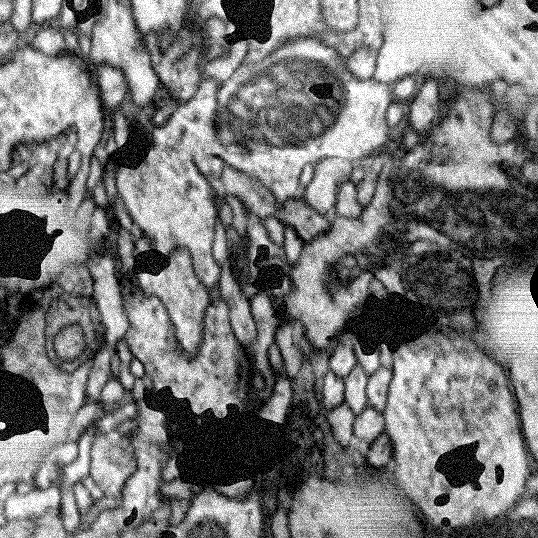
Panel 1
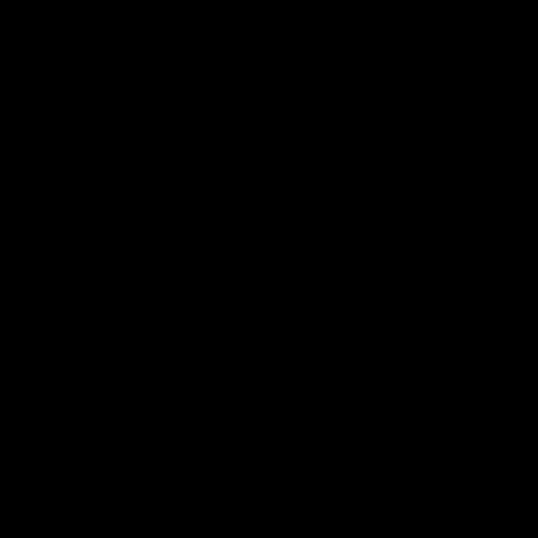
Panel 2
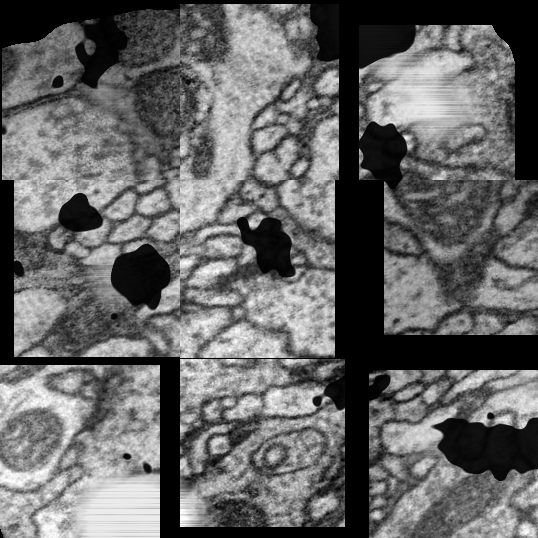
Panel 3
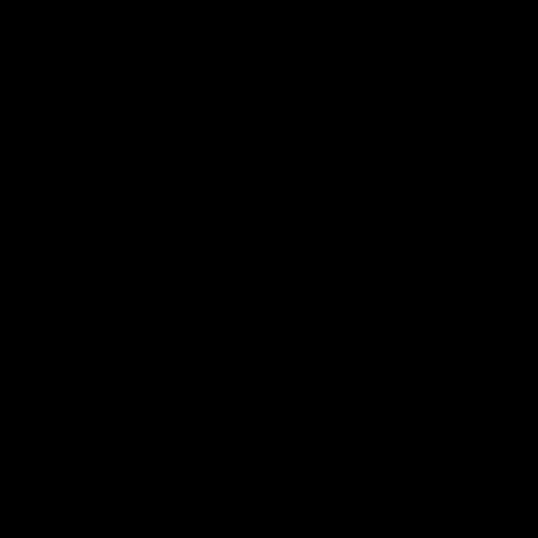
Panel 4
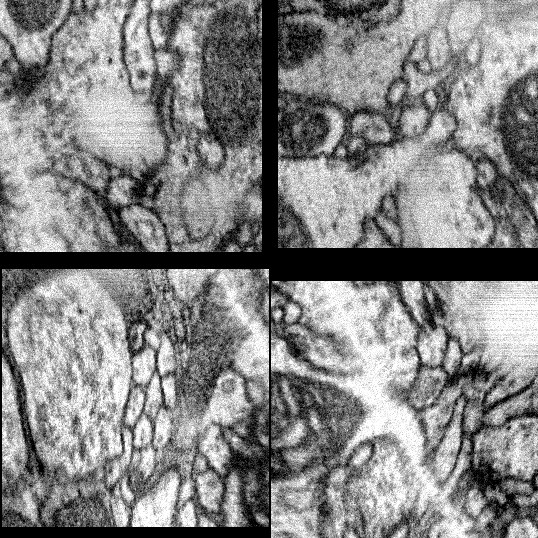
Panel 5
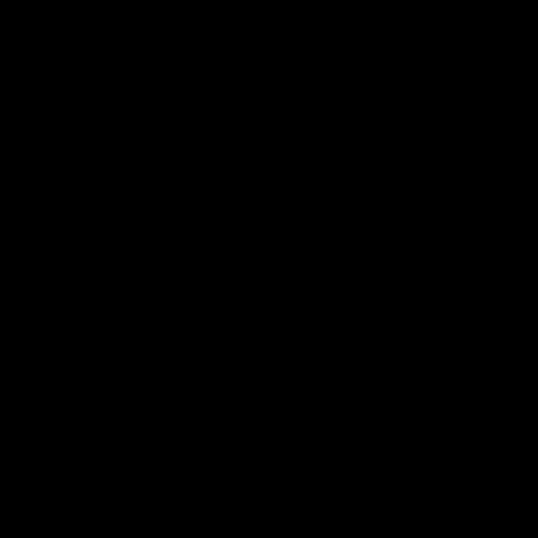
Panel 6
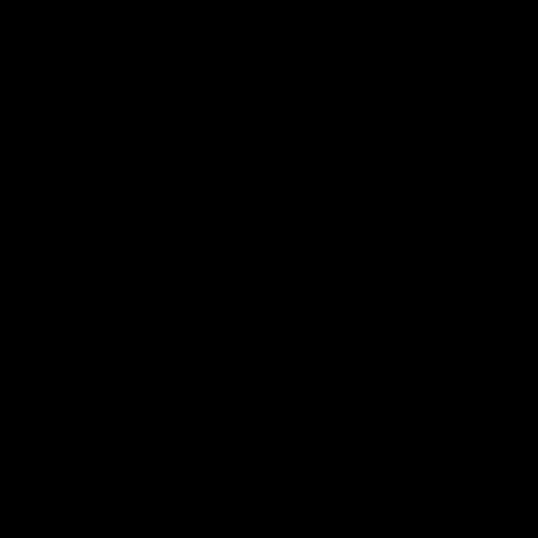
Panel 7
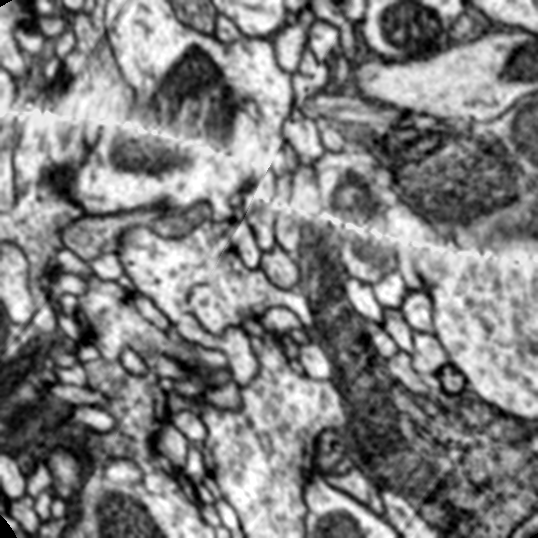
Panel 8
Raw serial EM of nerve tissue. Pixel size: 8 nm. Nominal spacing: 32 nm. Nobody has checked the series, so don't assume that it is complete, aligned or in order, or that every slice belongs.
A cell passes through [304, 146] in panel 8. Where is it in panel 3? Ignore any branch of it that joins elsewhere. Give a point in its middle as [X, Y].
[268, 138]

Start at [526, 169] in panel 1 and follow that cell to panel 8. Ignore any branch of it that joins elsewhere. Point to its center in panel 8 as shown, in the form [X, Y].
[463, 27]

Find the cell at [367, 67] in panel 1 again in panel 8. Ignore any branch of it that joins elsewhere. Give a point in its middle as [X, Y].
[226, 32]

